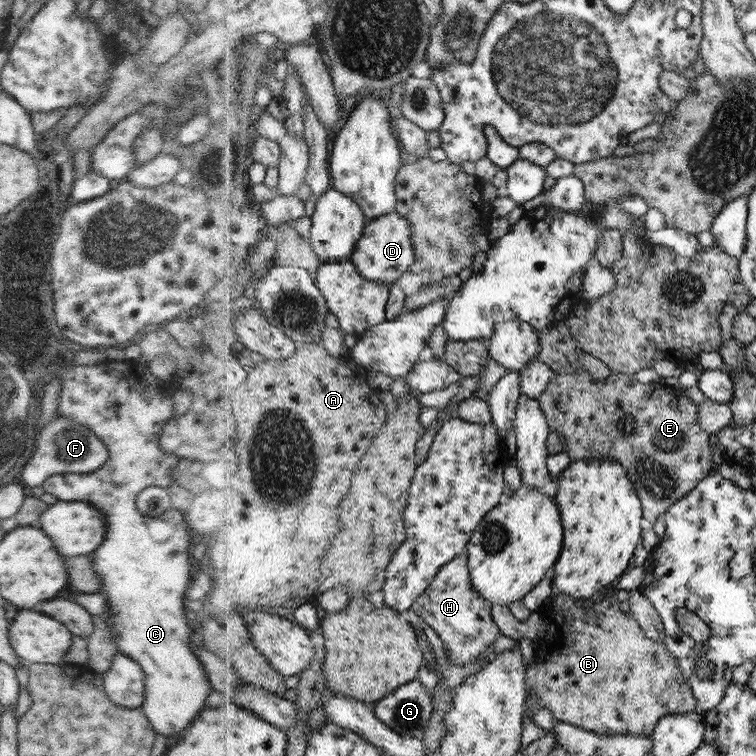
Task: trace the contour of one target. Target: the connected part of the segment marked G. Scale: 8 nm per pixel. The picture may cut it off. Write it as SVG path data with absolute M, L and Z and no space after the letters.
M416 679L401 686L391 695L374 705L375 714L382 722L407 738L424 739L436 706L428 688Z

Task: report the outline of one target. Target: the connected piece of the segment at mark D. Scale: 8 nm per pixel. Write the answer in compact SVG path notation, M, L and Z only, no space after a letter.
M397 210L381 216L375 220L371 220L366 227L365 238L357 246L357 252L354 254L352 262L359 267L364 277L374 281L384 281L391 285L404 276L406 270L411 270L412 266L417 262L417 246L413 238L413 223L406 217L400 214Z

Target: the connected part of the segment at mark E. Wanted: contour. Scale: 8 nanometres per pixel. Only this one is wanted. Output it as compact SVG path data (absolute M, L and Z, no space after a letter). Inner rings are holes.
M584 350L579 360L584 369L578 367L574 372L556 373L548 382L546 390L537 398L540 410L546 415L548 431L566 437L572 461L605 457L625 467L637 489L638 498L642 500L643 511L651 527L676 502L696 488L714 466L710 436L700 425L700 410L684 394L678 396L664 388L640 384L640 381L632 380L628 374L610 372L593 354Z

